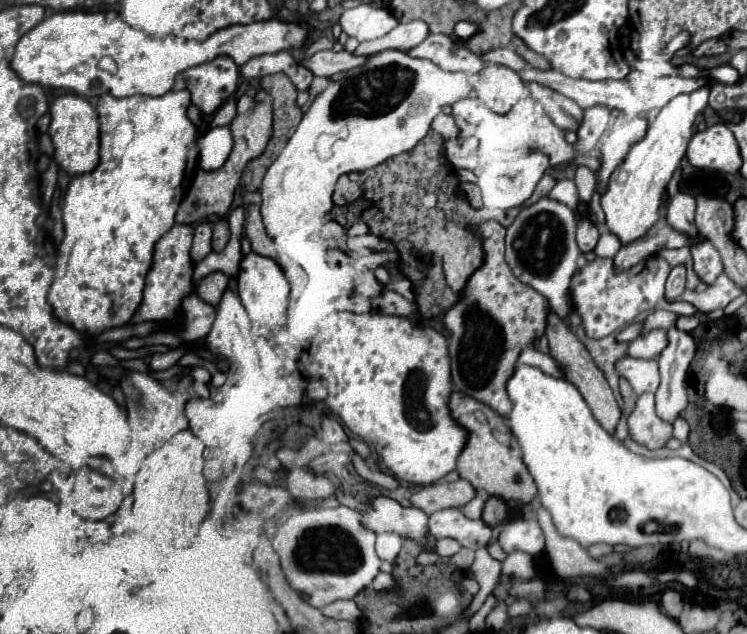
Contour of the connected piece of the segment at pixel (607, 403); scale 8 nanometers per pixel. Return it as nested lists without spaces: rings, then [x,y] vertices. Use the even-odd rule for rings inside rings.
[[[550,312],[548,316],[548,326],[546,326],[546,334],[534,342],[534,346],[540,350],[540,352],[546,352],[550,354],[552,358],[556,358],[556,362],[564,368],[564,378],[568,382],[572,382],[580,394],[584,396],[586,404],[592,408],[592,414],[596,416],[596,420],[600,422],[600,426],[608,432],[612,432],[620,420],[620,408],[612,396],[612,390],[608,388],[608,382],[604,378],[604,374],[596,368],[592,356],[588,356],[588,350],[584,348],[584,344],[572,334],[572,330],[568,328],[568,324],[564,320],[560,320],[554,312]]]

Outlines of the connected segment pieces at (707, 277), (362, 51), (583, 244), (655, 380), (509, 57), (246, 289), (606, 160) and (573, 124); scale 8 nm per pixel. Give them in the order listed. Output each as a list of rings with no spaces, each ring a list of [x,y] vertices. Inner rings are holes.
[[[700,238],[700,242],[692,244],[690,252],[692,252],[692,260],[694,260],[694,272],[698,274],[698,278],[708,286],[714,284],[714,280],[724,270],[720,252],[716,252],[712,242],[706,238]]]
[[[412,20],[412,22],[404,22],[398,24],[394,30],[390,30],[386,36],[370,40],[370,42],[362,42],[354,54],[360,56],[370,56],[382,50],[392,50],[392,48],[400,48],[400,50],[408,50],[412,46],[418,46],[426,36],[428,36],[428,26],[422,20]]]
[[[578,202],[576,206],[576,214],[578,214],[578,222],[576,222],[576,244],[582,250],[582,254],[588,254],[596,248],[598,238],[600,238],[600,228],[598,224],[594,224],[588,216],[588,204]]]
[[[622,356],[616,364],[616,370],[630,382],[638,396],[644,392],[656,392],[660,386],[656,360],[634,360],[630,356]]]
[[[498,48],[498,50],[492,50],[488,54],[482,56],[484,62],[492,62],[492,64],[502,64],[502,66],[508,66],[512,70],[522,70],[526,66],[524,58],[520,58],[512,48]]]
[[[256,252],[246,254],[240,260],[240,270],[238,270],[236,280],[238,280],[238,286],[236,286],[238,298],[244,304],[248,316],[254,324],[264,324],[264,326],[276,328],[286,322],[286,306],[288,306],[290,286],[288,286],[288,280],[286,280],[282,268],[272,258],[260,256]]]
[[[622,114],[614,116],[610,132],[602,138],[602,148],[600,148],[602,166],[596,172],[600,192],[604,192],[604,188],[608,184],[608,176],[624,160],[630,146],[644,138],[644,132],[646,132],[646,120],[642,120],[642,118],[630,118],[628,120]]]
[[[530,84],[530,94],[536,102],[540,102],[540,106],[544,108],[544,112],[550,116],[550,120],[566,130],[566,132],[576,132],[576,128],[580,128],[580,120],[584,118],[584,110],[574,102],[568,100],[566,96],[554,92],[552,88],[540,86],[540,84]]]

